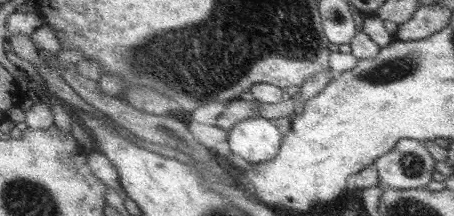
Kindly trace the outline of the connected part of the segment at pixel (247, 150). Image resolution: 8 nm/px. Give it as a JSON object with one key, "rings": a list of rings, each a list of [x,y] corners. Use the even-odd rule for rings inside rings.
{"rings":[[[259,116],[241,121],[231,130],[231,151],[251,165],[274,161],[284,144],[279,126],[269,118]]]}

